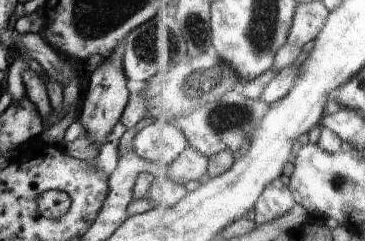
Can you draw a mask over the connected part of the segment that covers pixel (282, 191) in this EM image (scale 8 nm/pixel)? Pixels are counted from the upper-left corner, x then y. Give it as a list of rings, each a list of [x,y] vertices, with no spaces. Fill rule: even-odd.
[[[279,178],[261,196],[256,208],[256,221],[259,225],[273,222],[281,216],[287,216],[297,204],[293,190],[283,182],[283,178]]]

